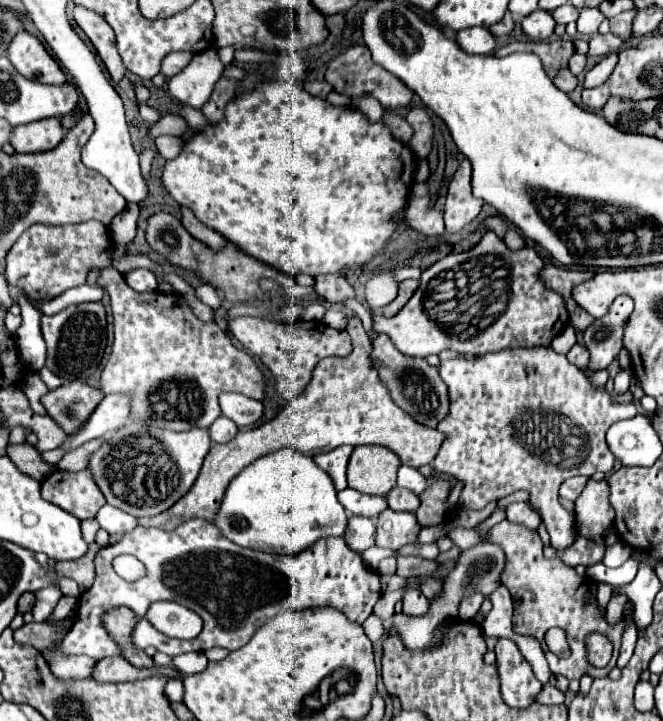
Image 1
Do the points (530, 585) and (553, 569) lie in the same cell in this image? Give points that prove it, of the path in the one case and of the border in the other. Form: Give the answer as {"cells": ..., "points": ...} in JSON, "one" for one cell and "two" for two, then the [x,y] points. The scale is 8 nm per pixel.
{"cells":"one","points":[[545,582]]}

